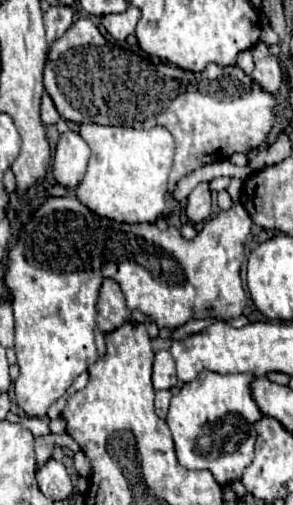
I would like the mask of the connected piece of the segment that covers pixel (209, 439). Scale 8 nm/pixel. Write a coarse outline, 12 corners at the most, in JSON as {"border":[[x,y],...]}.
{"border":[[202,371],[166,423],[182,467],[220,485],[254,459],[256,375]]}

